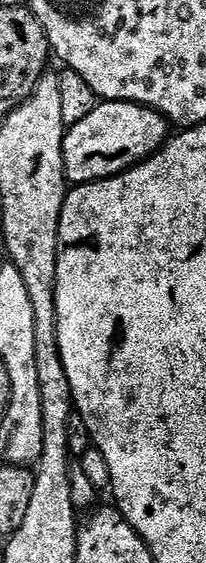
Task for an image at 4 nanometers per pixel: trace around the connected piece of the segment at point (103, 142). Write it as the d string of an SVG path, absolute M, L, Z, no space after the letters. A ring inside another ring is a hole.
M105 100L97 103L94 110L90 110L90 114L86 114L86 118L82 118L82 122L71 125L64 133L64 175L69 185L75 186L78 184L92 184L96 180L109 180L111 176L116 176L119 172L125 172L128 168L134 167L135 164L140 164L148 159L153 152L159 152L170 139L169 121L165 120L161 112L156 112L152 108L143 108L141 104L132 104L129 100Z

